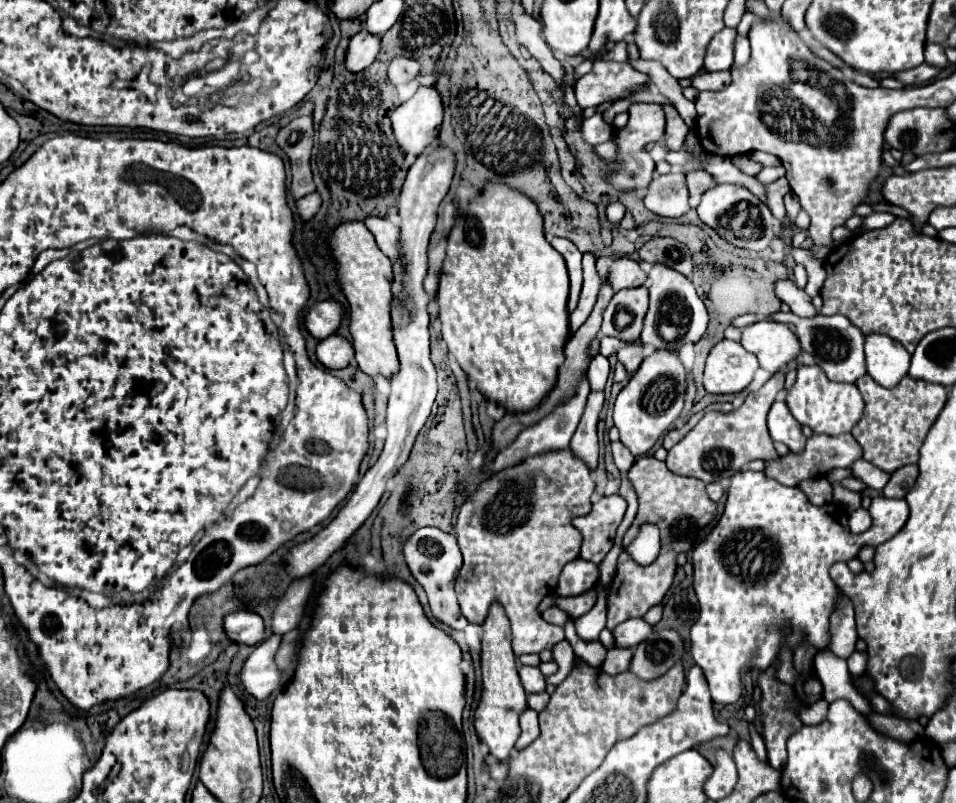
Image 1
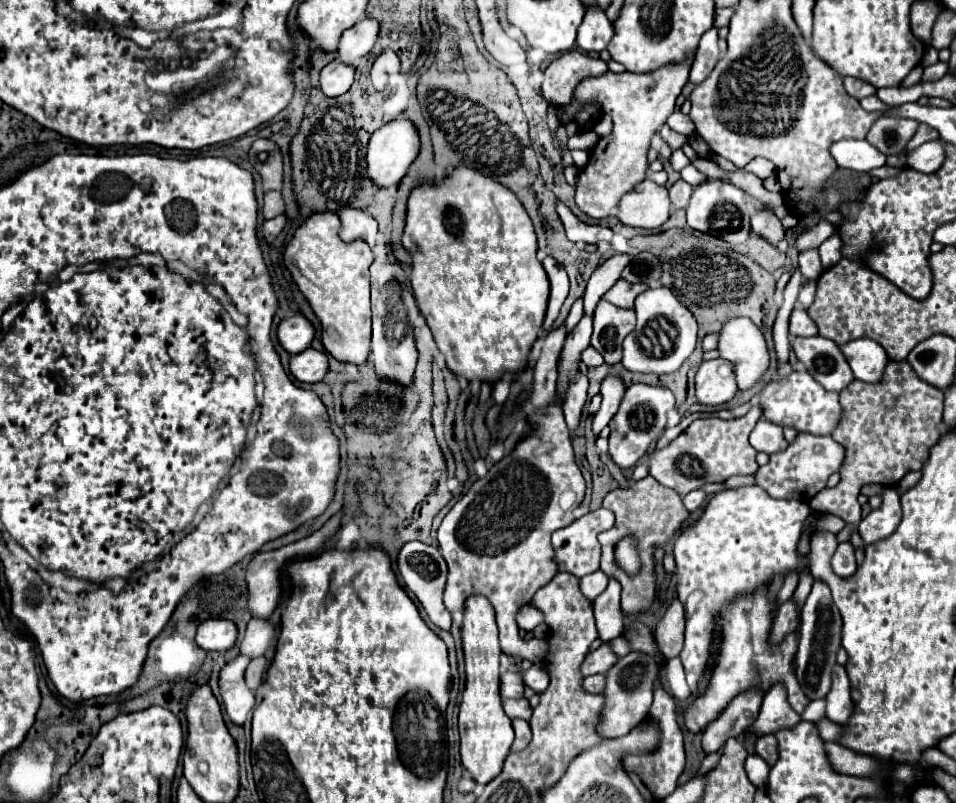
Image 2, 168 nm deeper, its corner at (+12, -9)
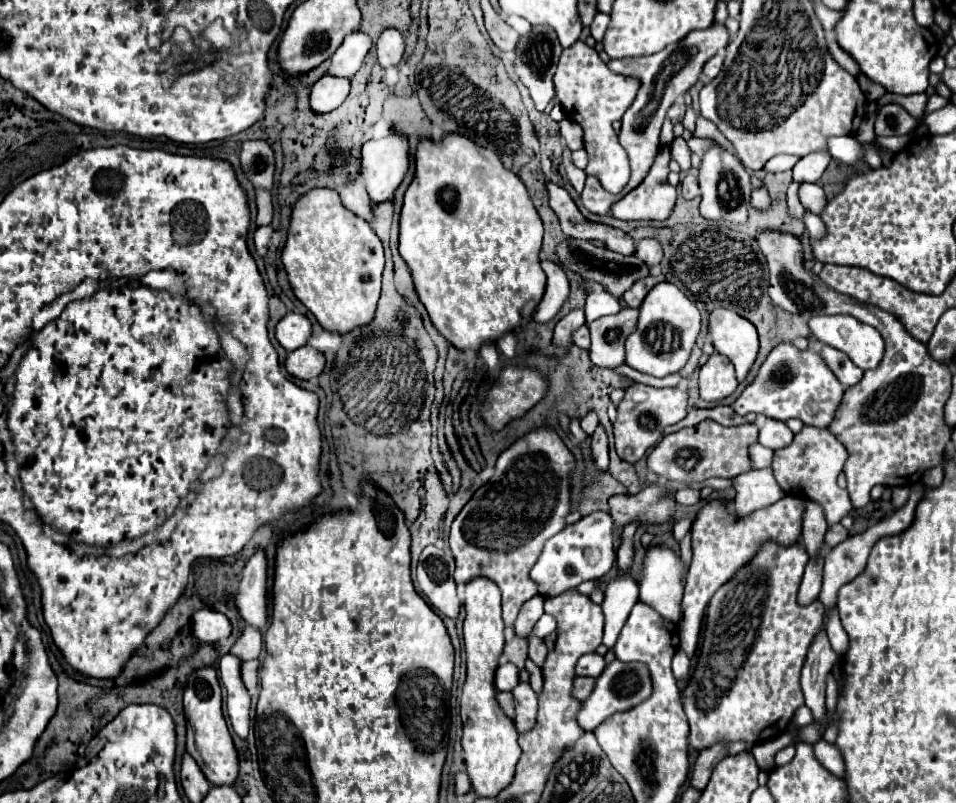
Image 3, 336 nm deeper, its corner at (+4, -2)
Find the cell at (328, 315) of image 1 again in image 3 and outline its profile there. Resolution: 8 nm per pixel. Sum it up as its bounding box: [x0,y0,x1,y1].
[276,314,312,352]

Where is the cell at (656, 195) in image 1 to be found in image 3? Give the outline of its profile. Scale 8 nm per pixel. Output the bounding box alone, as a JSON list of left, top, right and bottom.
[612,148,676,220]

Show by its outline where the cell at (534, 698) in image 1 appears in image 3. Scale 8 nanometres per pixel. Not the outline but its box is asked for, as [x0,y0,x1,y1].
[496,692,516,718]

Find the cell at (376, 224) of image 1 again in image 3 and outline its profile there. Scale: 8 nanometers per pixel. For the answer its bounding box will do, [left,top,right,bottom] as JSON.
[340,180,374,222]

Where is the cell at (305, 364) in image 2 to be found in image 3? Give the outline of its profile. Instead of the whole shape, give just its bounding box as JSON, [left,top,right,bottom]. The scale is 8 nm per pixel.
[286,346,326,380]

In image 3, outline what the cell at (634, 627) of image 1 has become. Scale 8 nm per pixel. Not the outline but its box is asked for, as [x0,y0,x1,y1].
[576,652,606,678]

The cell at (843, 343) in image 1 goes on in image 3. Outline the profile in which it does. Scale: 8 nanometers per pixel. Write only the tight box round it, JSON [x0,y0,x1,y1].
[820,344,864,388]

